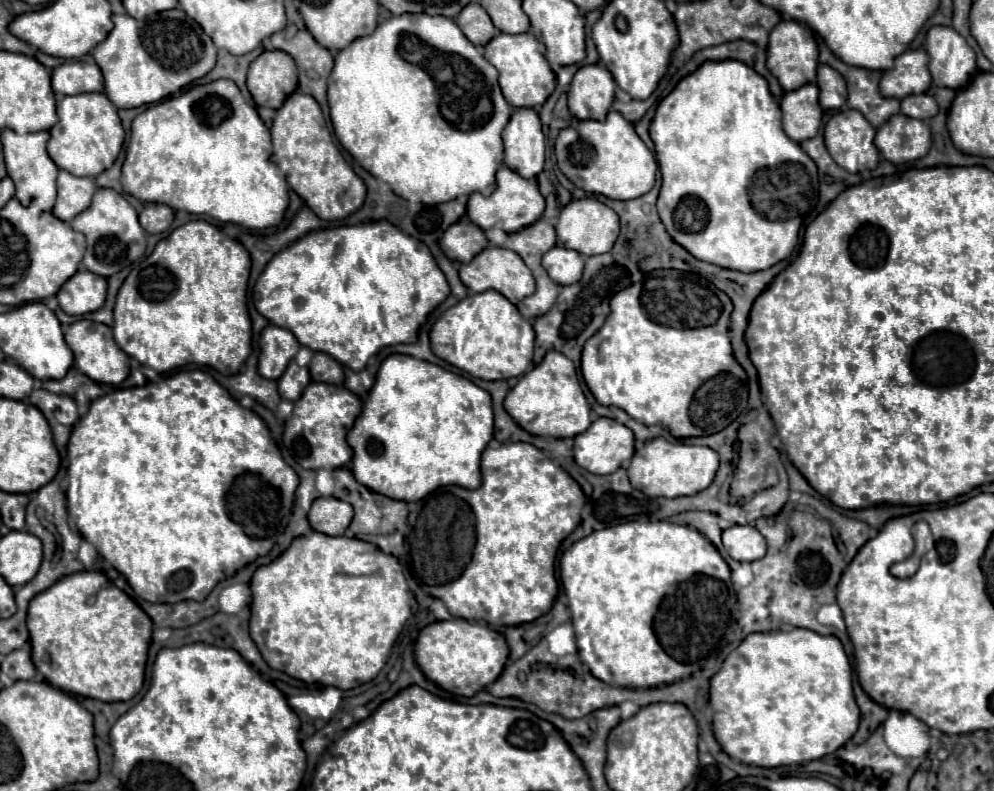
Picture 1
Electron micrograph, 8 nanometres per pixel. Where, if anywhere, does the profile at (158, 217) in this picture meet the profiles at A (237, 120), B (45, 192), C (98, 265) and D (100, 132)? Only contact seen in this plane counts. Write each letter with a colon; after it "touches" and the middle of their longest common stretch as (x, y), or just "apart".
A: touches (161, 203)
B: apart
C: touches (140, 224)
D: apart

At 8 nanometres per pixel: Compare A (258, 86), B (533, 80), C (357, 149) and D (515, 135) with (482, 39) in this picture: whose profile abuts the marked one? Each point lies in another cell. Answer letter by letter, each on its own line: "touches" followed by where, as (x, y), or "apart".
A: apart
B: touches (489, 40)
C: touches (464, 34)
D: apart

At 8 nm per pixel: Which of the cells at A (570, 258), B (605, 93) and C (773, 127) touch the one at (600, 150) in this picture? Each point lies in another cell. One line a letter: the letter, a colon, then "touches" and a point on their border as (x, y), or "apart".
A: apart
B: touches (595, 118)
C: touches (656, 159)

